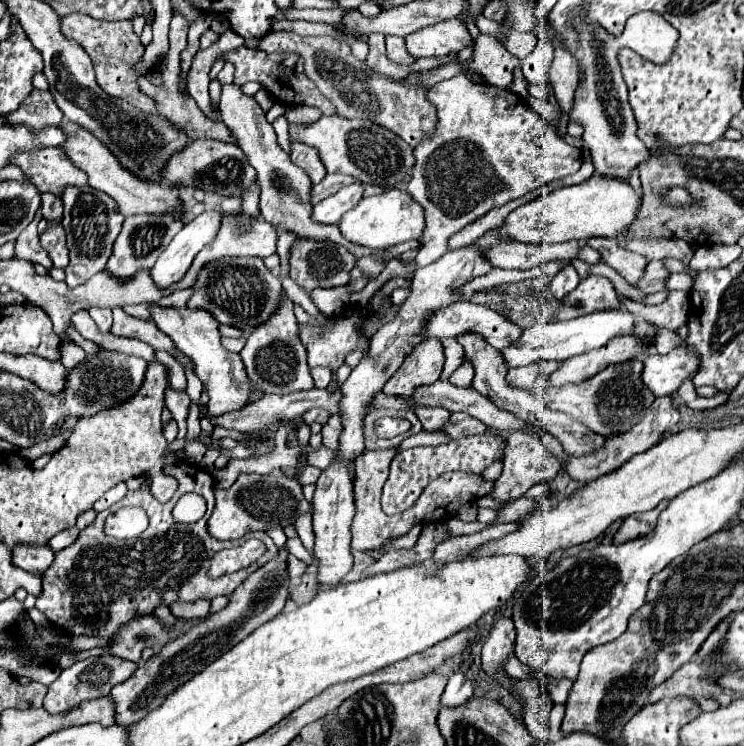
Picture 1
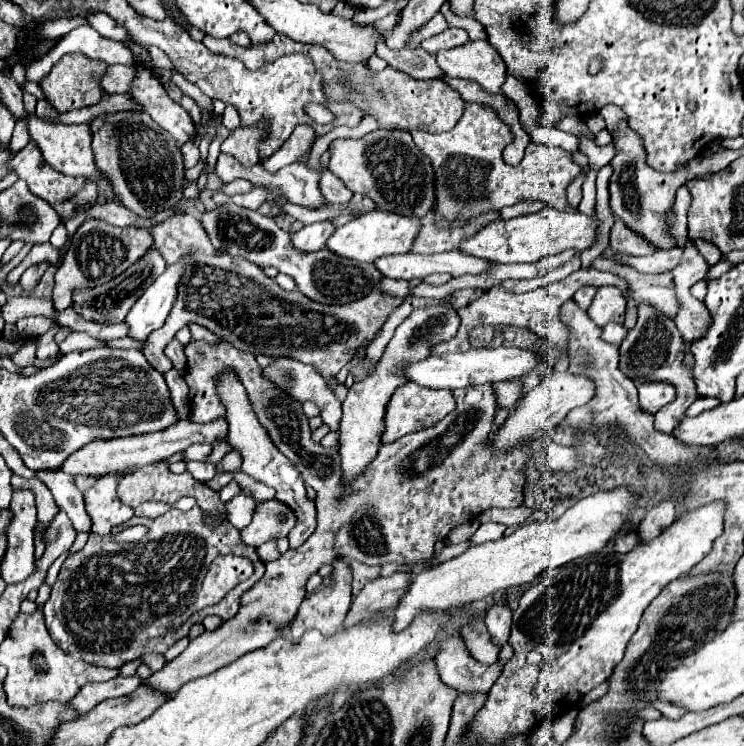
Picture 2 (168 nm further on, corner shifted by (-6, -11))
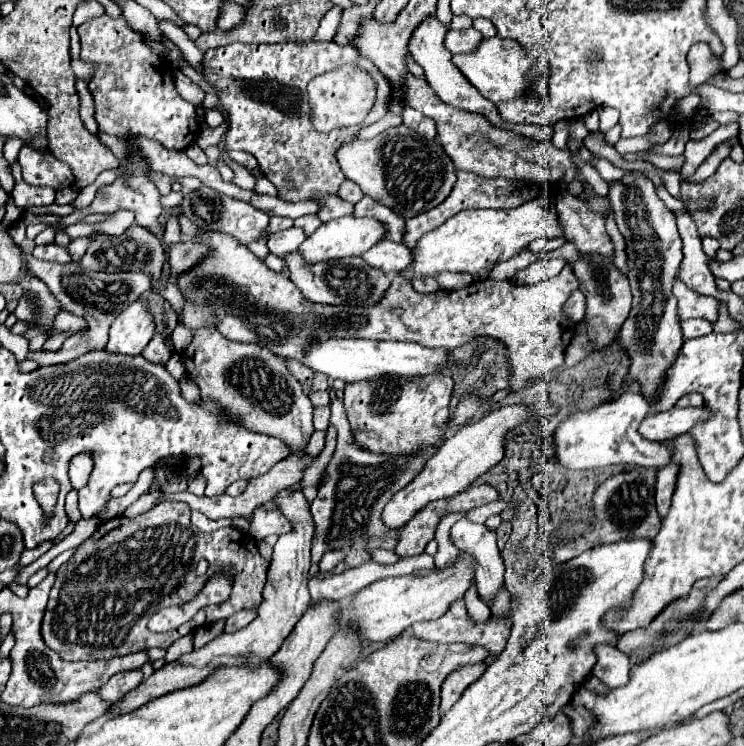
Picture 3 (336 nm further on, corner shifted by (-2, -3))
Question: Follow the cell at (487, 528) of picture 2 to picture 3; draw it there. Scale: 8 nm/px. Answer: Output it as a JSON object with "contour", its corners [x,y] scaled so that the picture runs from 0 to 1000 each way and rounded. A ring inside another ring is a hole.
{"contour":[[[622,694],[614,702],[609,702],[606,724],[617,737],[633,740],[633,745],[638,745],[644,756],[641,794],[649,807],[660,810],[679,783],[679,759],[665,727],[665,713],[657,710],[652,702],[636,702]]]}

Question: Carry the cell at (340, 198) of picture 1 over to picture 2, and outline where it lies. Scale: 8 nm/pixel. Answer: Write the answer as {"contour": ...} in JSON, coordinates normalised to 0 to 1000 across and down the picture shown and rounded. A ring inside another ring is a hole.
{"contour":[[[442,295],[418,300],[418,303],[407,303],[402,311],[391,314],[391,327],[402,338],[423,338],[423,335],[431,335],[437,330],[437,324],[448,308],[450,306]]]}

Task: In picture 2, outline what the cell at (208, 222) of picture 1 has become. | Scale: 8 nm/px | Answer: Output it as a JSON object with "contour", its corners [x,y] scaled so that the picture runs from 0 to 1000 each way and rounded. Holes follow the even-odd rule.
{"contour":[[[243,349],[235,357],[227,357],[181,405],[181,410],[173,416],[168,432],[173,437],[171,450],[179,456],[198,456],[198,450],[216,440],[222,434],[222,426],[230,418],[230,408],[235,405],[235,389],[241,381],[241,373],[246,370],[251,349]]]}

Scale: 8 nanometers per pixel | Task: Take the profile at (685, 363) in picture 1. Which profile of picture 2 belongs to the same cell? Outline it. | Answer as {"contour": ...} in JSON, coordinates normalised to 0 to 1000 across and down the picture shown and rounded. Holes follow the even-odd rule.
{"contour":[[[870,512],[859,517],[859,544],[864,552],[880,555],[886,547],[907,536],[907,520],[894,512]]]}

